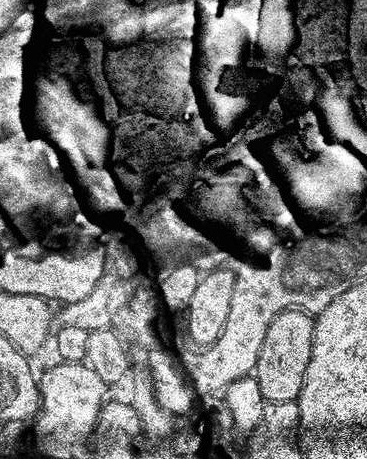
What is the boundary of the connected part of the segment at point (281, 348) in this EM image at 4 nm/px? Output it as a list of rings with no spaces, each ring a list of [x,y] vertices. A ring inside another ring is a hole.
[[[285,309],[268,323],[264,343],[260,343],[260,359],[256,359],[252,374],[260,387],[260,395],[264,395],[267,402],[297,401],[308,375],[308,359],[312,359],[314,323],[315,318],[303,309]]]

